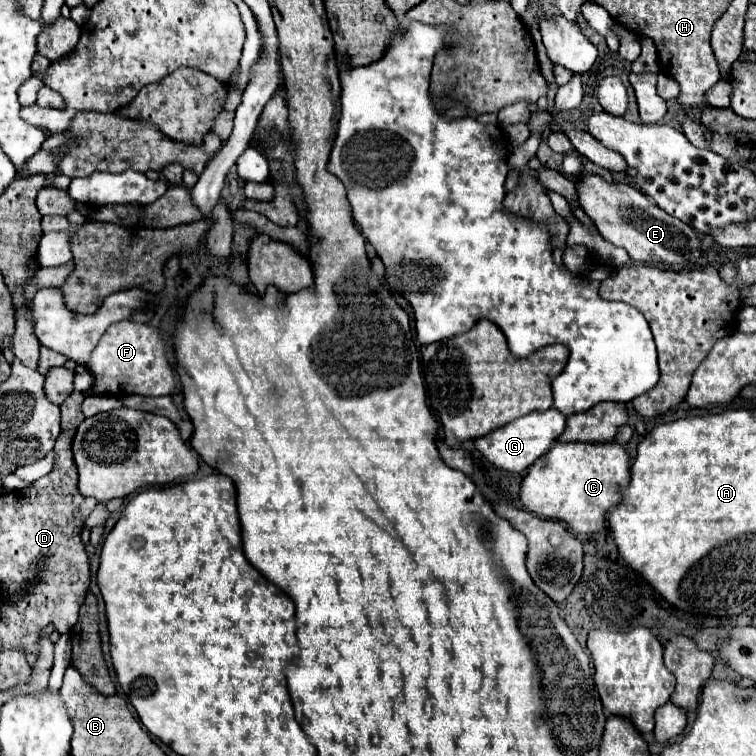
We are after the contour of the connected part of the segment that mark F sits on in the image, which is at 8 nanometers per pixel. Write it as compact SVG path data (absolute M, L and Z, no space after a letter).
M131 320L115 322L101 336L99 344L91 352L89 362L85 364L95 384L91 388L97 396L115 396L125 398L131 394L141 396L171 396L175 392L175 368L167 360L167 346L163 340L163 332L149 324L137 324Z

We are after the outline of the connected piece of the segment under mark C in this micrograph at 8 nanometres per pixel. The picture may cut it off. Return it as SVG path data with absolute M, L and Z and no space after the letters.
M557 442L547 454L543 454L523 478L521 502L539 518L563 520L575 534L593 534L605 526L605 512L621 502L617 492L619 486L627 486L629 482L629 454L623 444L611 442Z

